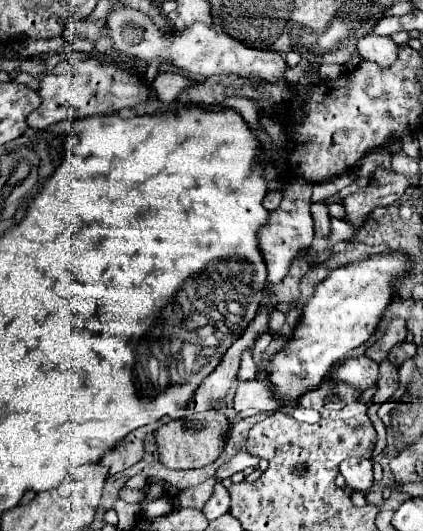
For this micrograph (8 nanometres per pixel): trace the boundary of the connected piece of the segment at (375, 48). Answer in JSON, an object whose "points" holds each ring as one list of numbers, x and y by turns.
{"points":[[367,35,357,43,361,58,375,61,380,67,389,67,397,57,397,45,390,36]]}

